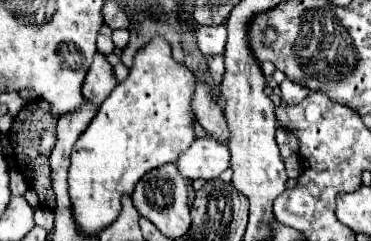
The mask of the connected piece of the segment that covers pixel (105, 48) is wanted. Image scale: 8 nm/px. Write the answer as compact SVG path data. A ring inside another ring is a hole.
M104 24L98 32L96 41L97 50L104 55L111 54L115 49L115 45L112 41L112 34L112 28L110 28L110 26L106 26L106 24Z

